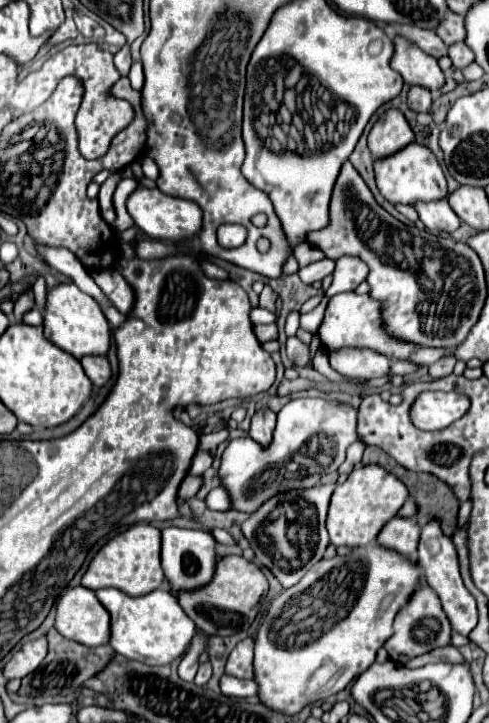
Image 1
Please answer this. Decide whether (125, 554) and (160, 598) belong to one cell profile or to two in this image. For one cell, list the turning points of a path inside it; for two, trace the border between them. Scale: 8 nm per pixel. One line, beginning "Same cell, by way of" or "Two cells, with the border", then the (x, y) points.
Two cells, with the border (95, 592), (99, 589), (114, 587), (131, 597), (142, 597), (147, 595), (147, 593), (152, 593), (155, 589), (167, 585)

